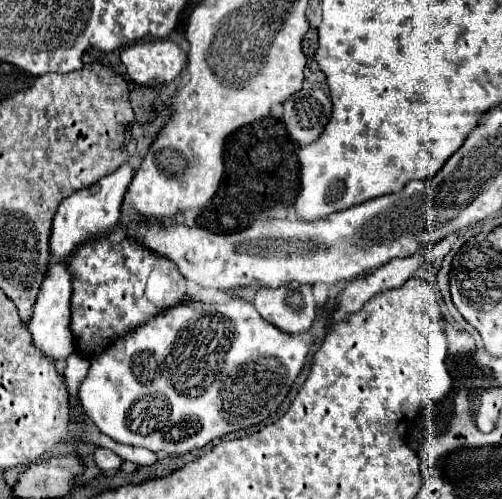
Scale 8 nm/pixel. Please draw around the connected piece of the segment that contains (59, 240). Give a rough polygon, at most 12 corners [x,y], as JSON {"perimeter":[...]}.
{"perimeter":[[125,163],[61,201],[49,265],[117,225],[133,169]]}

